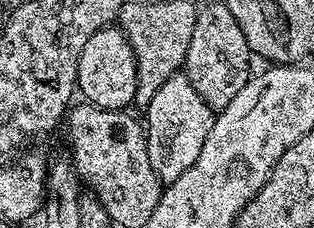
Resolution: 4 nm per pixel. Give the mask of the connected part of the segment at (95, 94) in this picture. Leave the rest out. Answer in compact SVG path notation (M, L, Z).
M110 27L95 31L87 44L83 46L83 55L79 55L76 92L81 93L86 102L100 109L128 110L135 102L137 90L137 64L135 51L120 27Z

